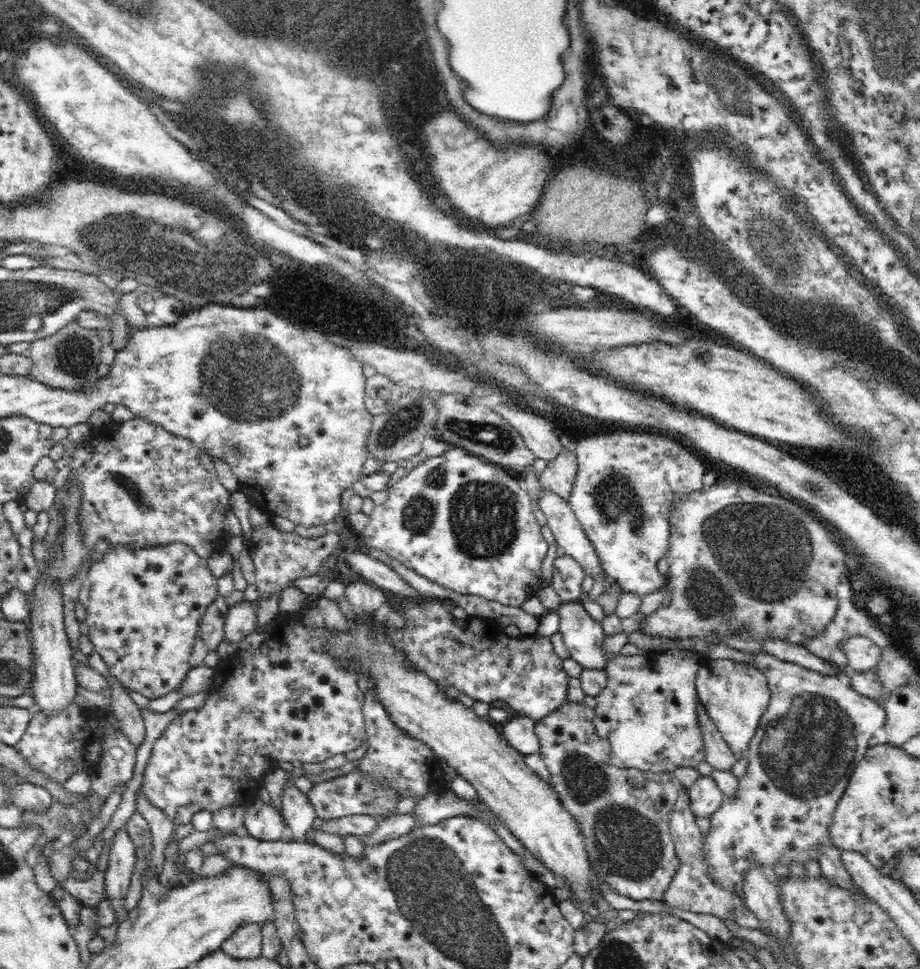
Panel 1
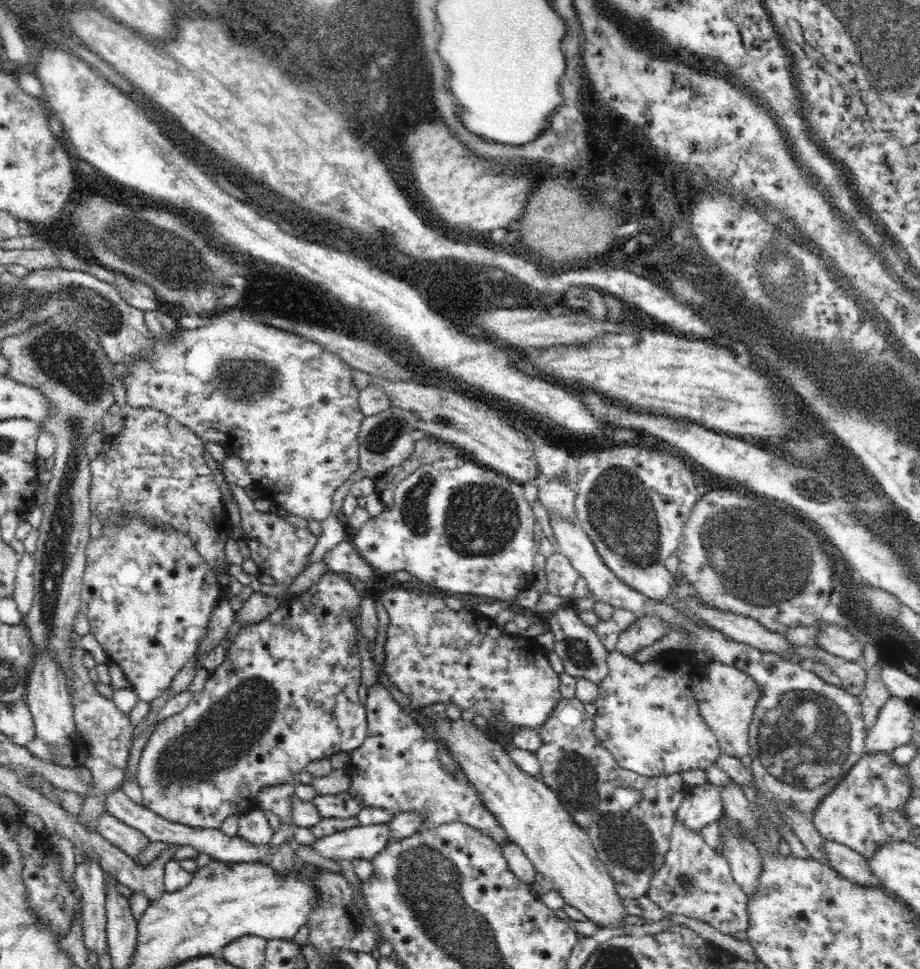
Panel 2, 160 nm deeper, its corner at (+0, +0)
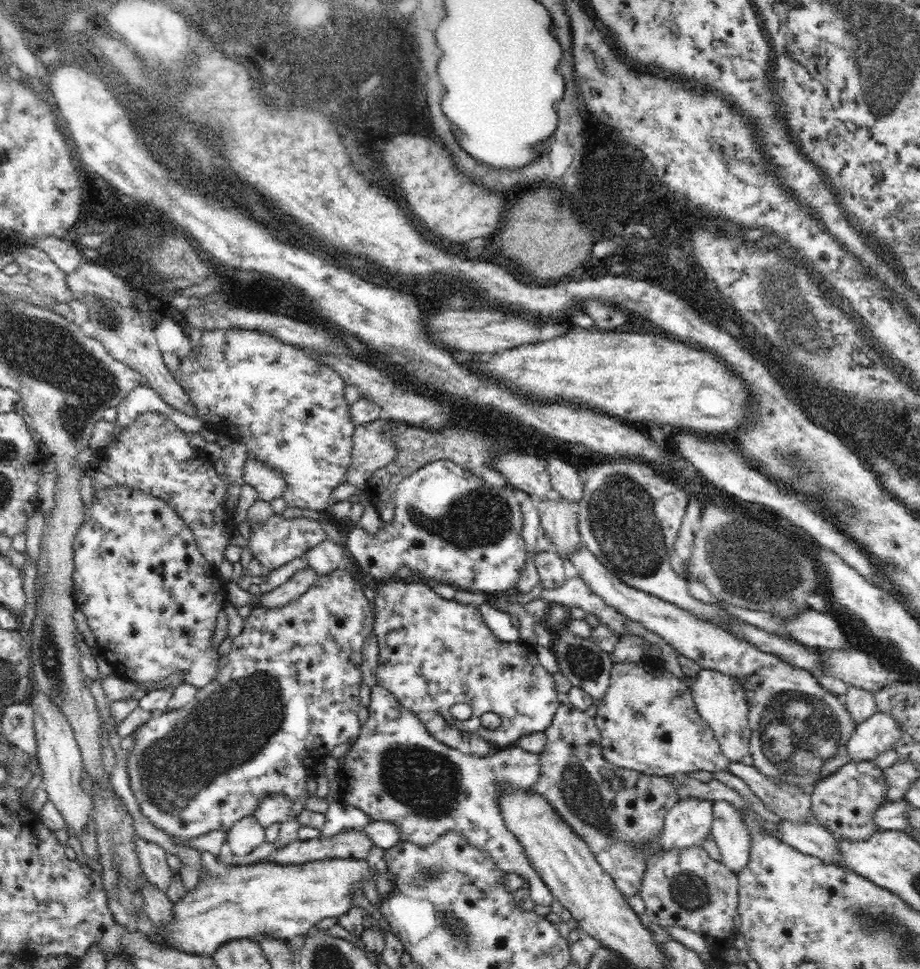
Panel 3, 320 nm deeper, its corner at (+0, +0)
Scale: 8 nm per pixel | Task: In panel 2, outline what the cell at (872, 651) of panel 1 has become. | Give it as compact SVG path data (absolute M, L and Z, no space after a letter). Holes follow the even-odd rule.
M830 626L830 628L822 628L819 634L819 643L830 654L836 655L848 662L856 663L864 656L864 644L852 632L839 628L838 626Z

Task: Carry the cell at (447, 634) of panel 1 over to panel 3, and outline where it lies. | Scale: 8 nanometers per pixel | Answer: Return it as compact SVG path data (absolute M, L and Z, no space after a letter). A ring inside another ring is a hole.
M392 580L377 589L374 615L373 631L380 647L377 683L393 692L415 714L436 710L448 722L457 723L461 730L476 731L486 741L500 747L513 746L521 736L542 732L550 726L554 711L561 702L553 674L540 665L536 646L520 640L506 642L498 638L486 624L479 607L445 600L431 584ZM458 702L464 702L472 709L470 718L463 722L457 721L450 712L450 708ZM490 711L501 718L501 724L495 730L487 729L480 723L482 714Z

